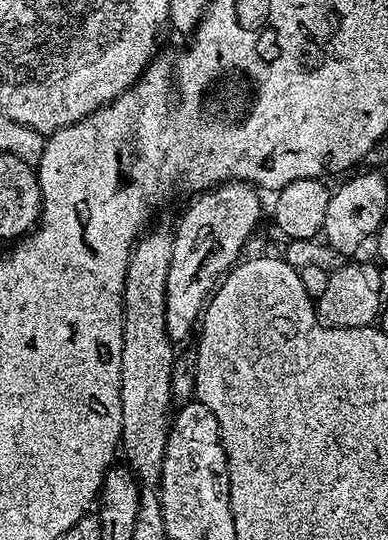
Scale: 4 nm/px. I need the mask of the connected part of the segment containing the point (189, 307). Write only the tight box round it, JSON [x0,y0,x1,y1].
[165,181,263,343]

